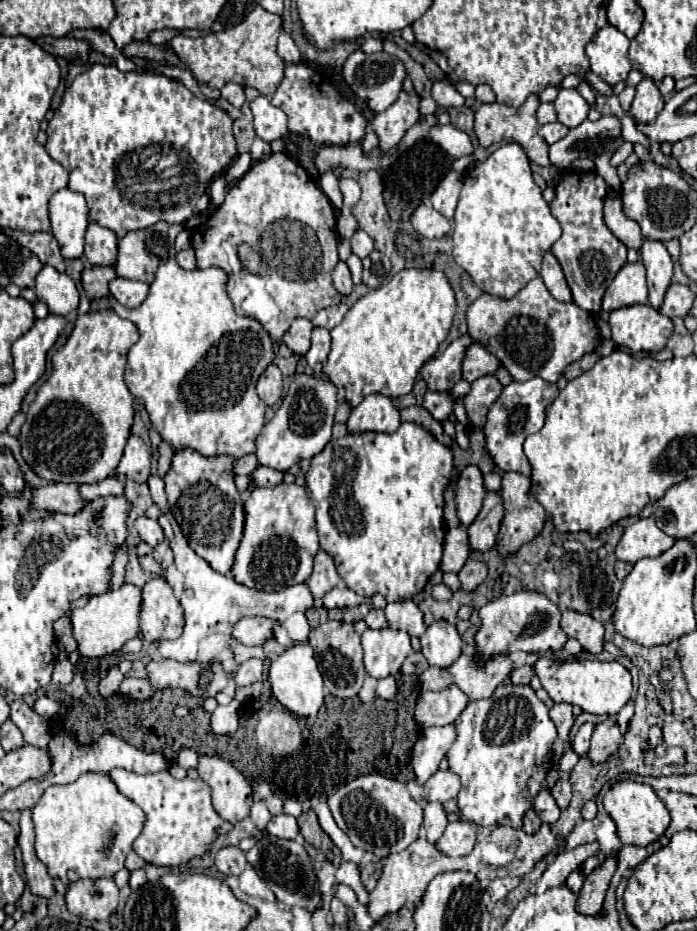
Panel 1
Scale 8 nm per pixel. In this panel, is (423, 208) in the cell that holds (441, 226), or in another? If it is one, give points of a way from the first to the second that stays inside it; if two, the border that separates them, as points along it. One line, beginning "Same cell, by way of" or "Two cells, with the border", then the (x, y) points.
Same cell, by way of (427, 220)

